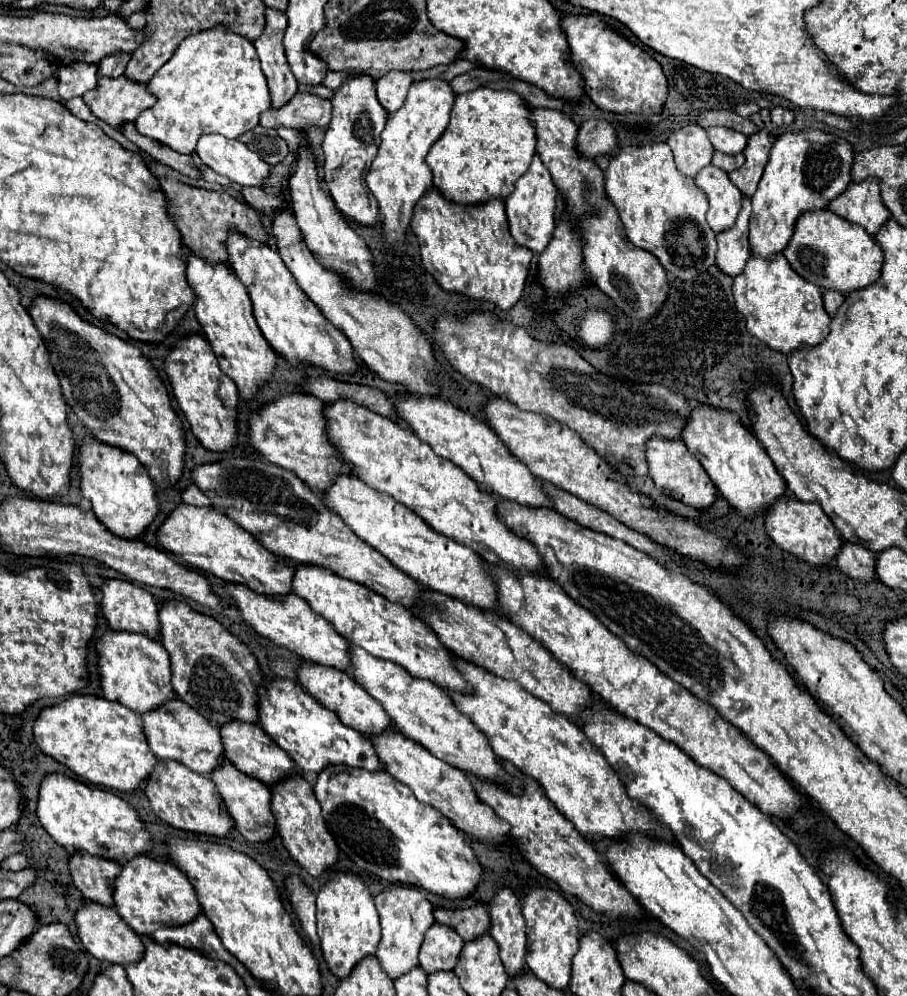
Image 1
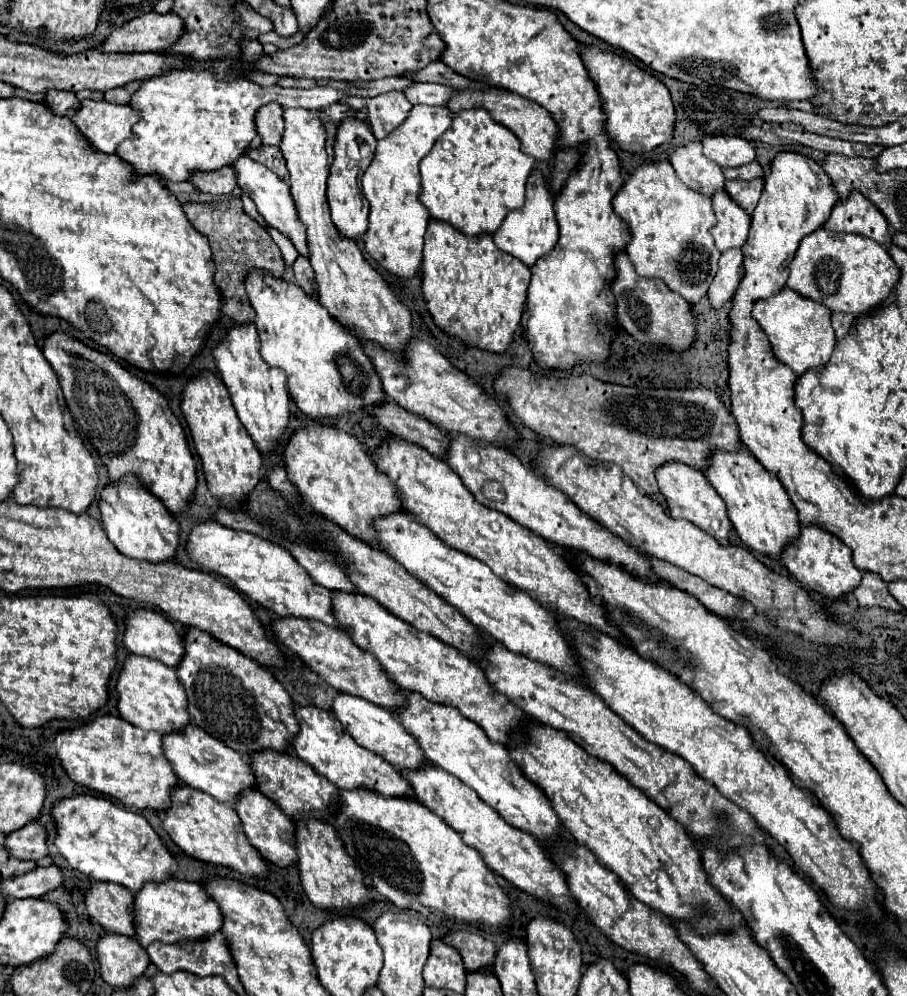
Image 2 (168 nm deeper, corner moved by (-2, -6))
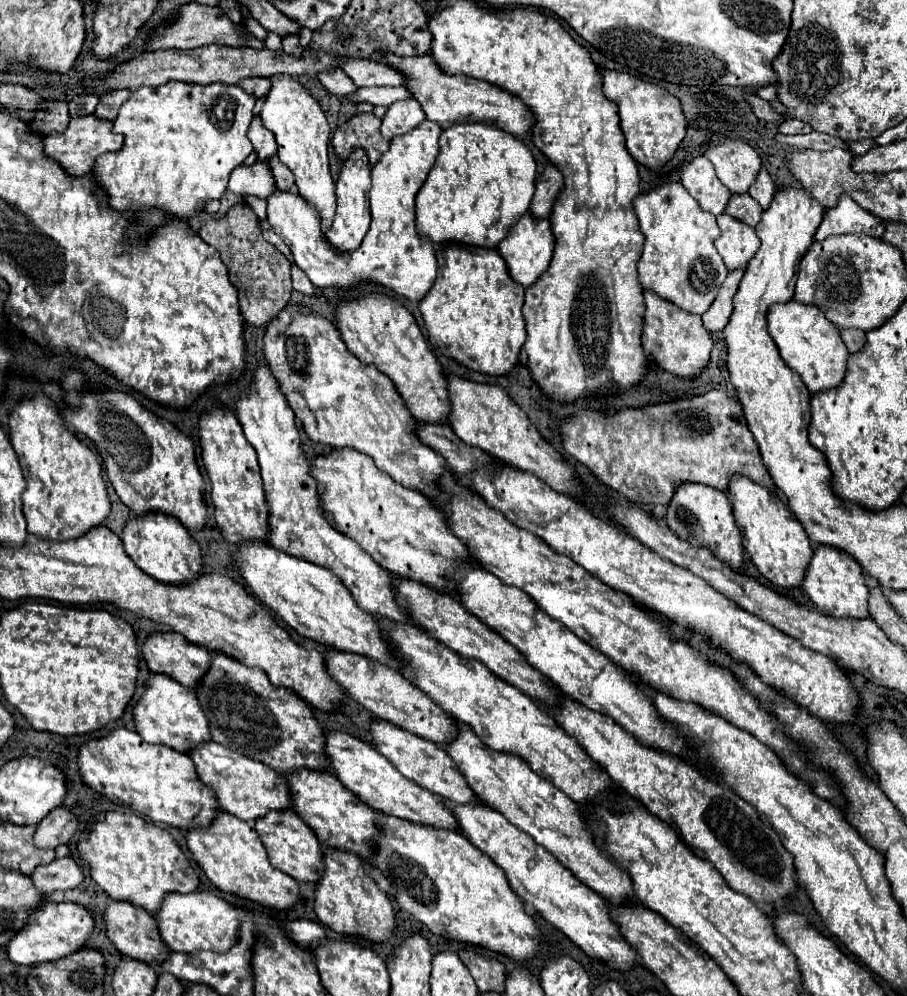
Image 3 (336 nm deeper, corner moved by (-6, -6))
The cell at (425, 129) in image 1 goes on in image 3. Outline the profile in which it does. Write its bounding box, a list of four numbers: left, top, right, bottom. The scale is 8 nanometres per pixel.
[267,120,439,302]

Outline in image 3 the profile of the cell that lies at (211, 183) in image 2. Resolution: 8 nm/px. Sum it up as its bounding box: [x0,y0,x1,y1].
[229,162,277,198]

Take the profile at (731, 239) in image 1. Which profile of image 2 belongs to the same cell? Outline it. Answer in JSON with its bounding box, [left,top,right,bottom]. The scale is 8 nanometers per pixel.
[709,248,745,308]

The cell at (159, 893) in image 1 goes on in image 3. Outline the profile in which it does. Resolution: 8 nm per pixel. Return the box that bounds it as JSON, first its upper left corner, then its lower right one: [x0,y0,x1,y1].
[155,892,239,954]

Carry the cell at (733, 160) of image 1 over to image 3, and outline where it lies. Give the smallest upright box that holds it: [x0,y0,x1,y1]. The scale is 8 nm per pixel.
[749,168,775,210]

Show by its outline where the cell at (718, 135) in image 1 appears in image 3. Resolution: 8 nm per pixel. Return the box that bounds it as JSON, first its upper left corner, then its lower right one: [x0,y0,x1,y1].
[705,140,761,194]

